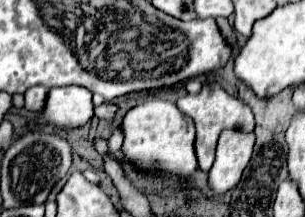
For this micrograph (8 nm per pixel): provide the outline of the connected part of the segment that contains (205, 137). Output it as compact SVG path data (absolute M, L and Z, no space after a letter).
M207 83L207 85L203 85L201 93L181 97L177 101L177 107L185 115L189 115L193 119L193 123L195 123L195 129L197 129L195 151L197 151L197 161L199 161L201 171L211 169L211 165L215 161L215 147L217 147L217 141L219 141L219 135L225 129L239 129L239 131L253 131L255 129L251 109L245 103L241 103L239 99L227 95L219 83Z

